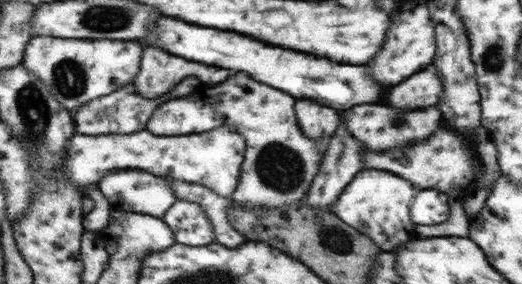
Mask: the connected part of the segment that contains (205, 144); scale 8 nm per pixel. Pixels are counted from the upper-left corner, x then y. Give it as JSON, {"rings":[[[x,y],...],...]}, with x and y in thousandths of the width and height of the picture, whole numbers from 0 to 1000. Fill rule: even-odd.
{"rings":[[[437,447],[364,479],[295,479],[284,458],[249,479],[146,472],[134,496],[117,588],[125,623],[142,637],[153,669],[169,648],[190,651],[213,599],[264,592],[356,648],[393,651],[421,690],[444,697],[462,648],[471,532],[467,475]]]}

